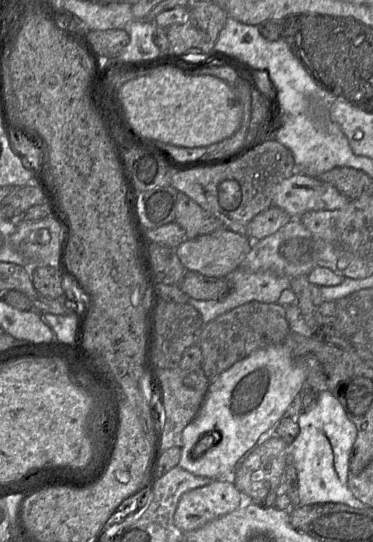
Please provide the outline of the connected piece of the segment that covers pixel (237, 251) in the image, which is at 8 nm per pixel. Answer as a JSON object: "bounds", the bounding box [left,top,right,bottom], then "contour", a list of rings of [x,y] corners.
{"bounds":[175,228,253,277],"contour":[[[221,228],[186,239],[175,251],[187,272],[226,277],[240,266],[252,244],[253,241],[247,235]]]}

